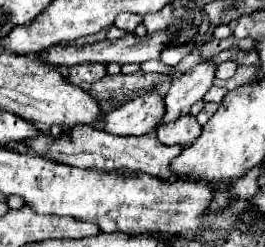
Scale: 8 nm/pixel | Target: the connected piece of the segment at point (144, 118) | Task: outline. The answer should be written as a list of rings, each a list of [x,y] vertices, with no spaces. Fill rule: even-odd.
[[[152,90],[108,112],[104,118],[104,130],[122,136],[144,136],[162,124],[164,112],[164,96]]]

